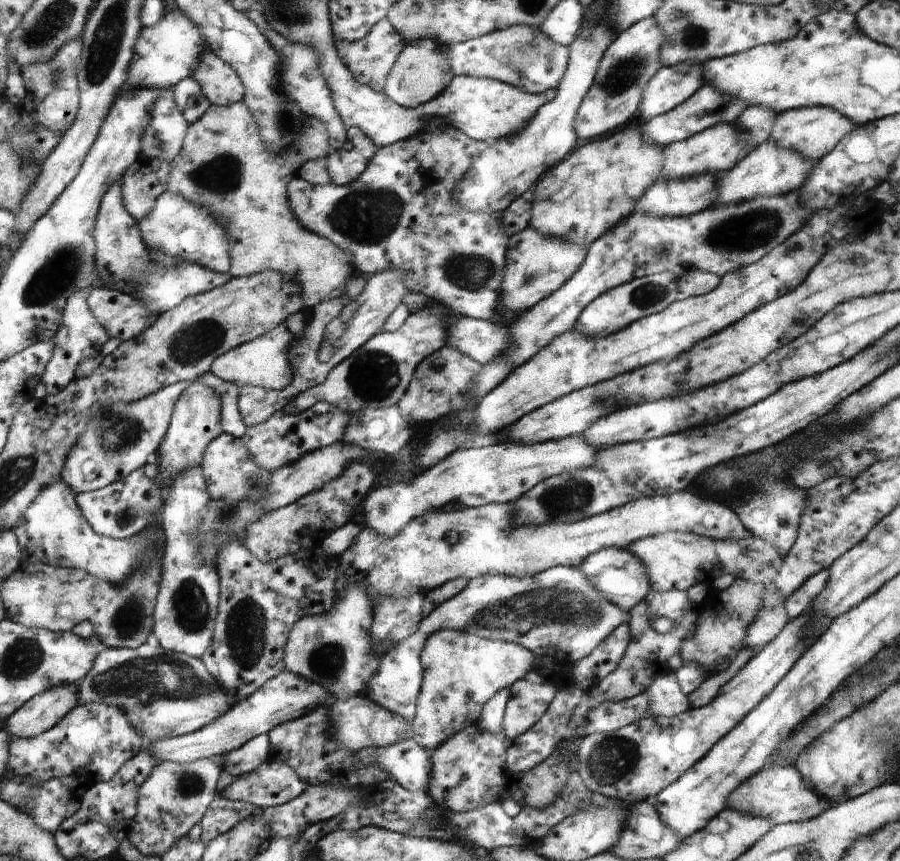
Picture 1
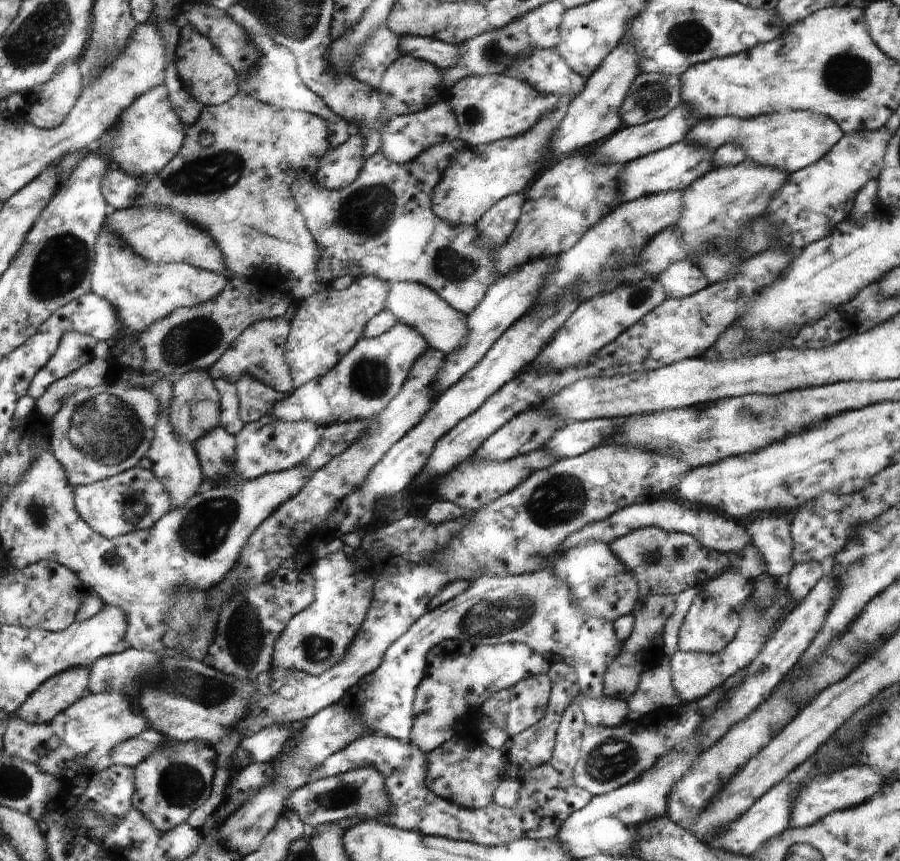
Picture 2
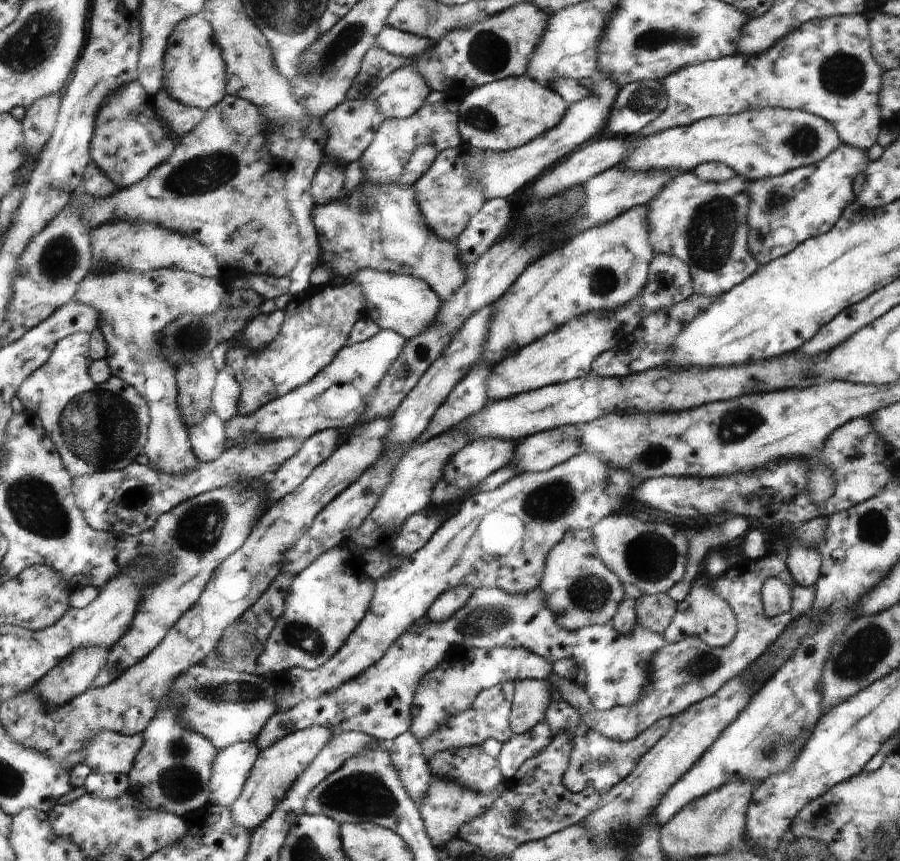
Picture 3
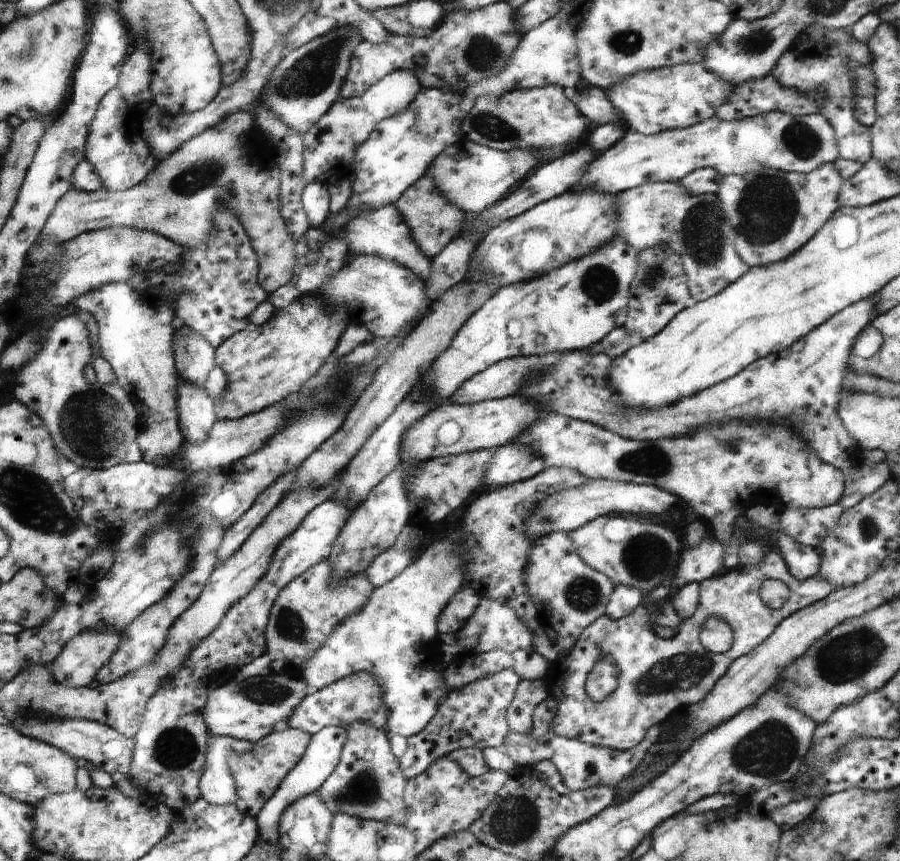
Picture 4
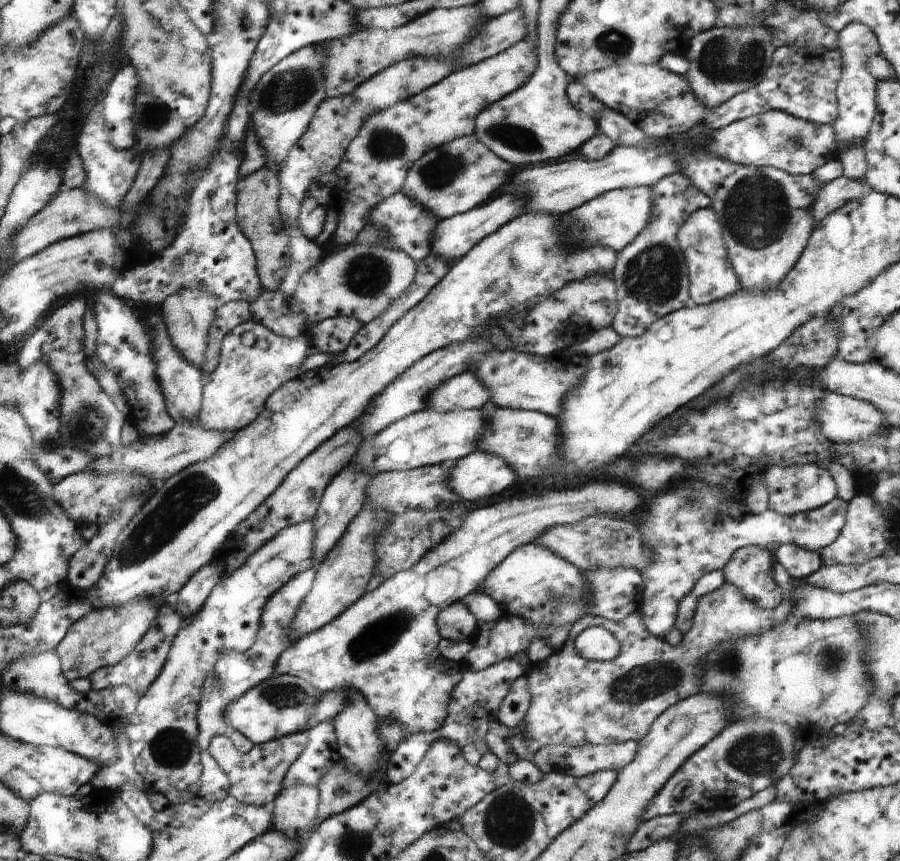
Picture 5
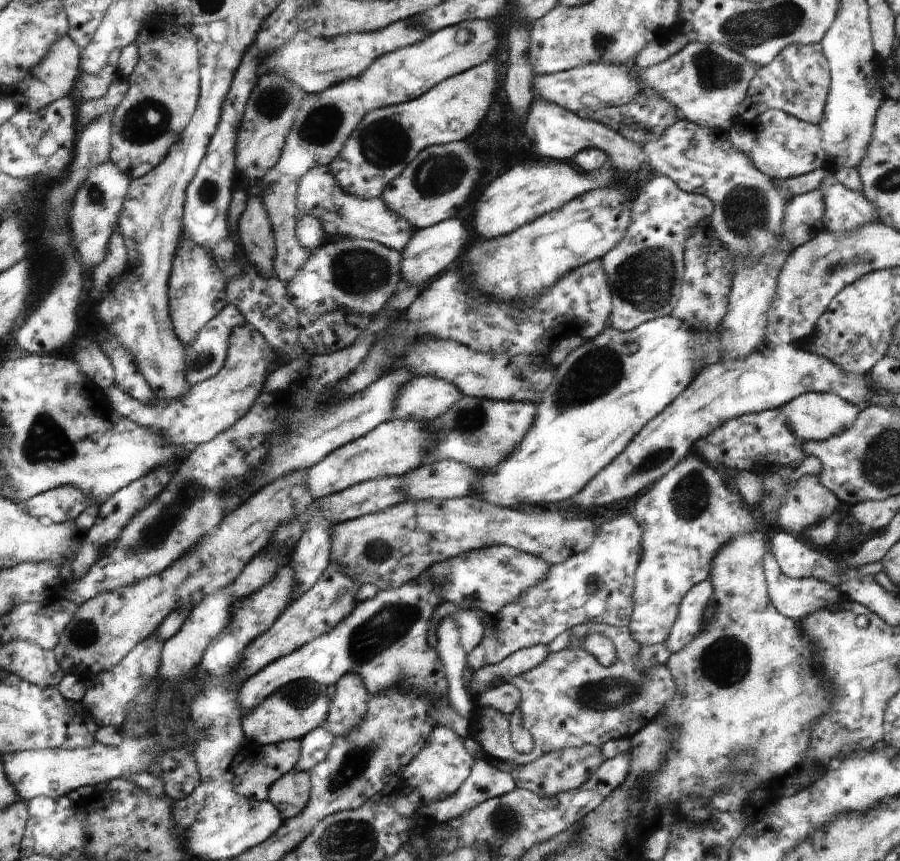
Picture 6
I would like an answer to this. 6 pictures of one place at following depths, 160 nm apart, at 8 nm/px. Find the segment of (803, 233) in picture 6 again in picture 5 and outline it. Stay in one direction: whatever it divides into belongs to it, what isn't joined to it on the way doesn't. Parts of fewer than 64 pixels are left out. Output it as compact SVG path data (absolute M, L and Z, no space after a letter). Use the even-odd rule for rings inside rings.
M842 175L832 182L826 183L819 190L811 207L815 224L847 202L857 201L863 196L869 195L872 191L874 190L870 183L867 183L864 178L851 179Z

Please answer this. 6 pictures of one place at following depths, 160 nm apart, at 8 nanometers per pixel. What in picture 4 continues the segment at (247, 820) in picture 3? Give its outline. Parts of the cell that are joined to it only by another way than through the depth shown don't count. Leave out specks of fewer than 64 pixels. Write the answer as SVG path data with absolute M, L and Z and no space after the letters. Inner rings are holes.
M279 727L274 730L276 732L273 731L261 738L260 741L255 742L251 751L240 757L233 755L229 758L229 766L235 774L238 786L238 800L234 802L234 806L237 807L241 815L253 819L257 818L258 812L266 804L266 800L272 798L272 795L278 790L286 774L298 764L300 756L304 754L304 750L310 742L310 733L306 731L292 728L286 730L286 727Z

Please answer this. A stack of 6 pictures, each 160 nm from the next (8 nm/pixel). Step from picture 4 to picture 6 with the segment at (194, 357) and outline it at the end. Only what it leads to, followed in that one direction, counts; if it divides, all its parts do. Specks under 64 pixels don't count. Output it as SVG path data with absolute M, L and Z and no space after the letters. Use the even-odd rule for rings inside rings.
M186 240L180 242L180 246L182 254L176 256L178 262L173 262L174 270L169 278L169 310L177 337L187 345L194 342L204 326L228 304L225 300L228 284L225 275L210 262L210 257L198 244Z

